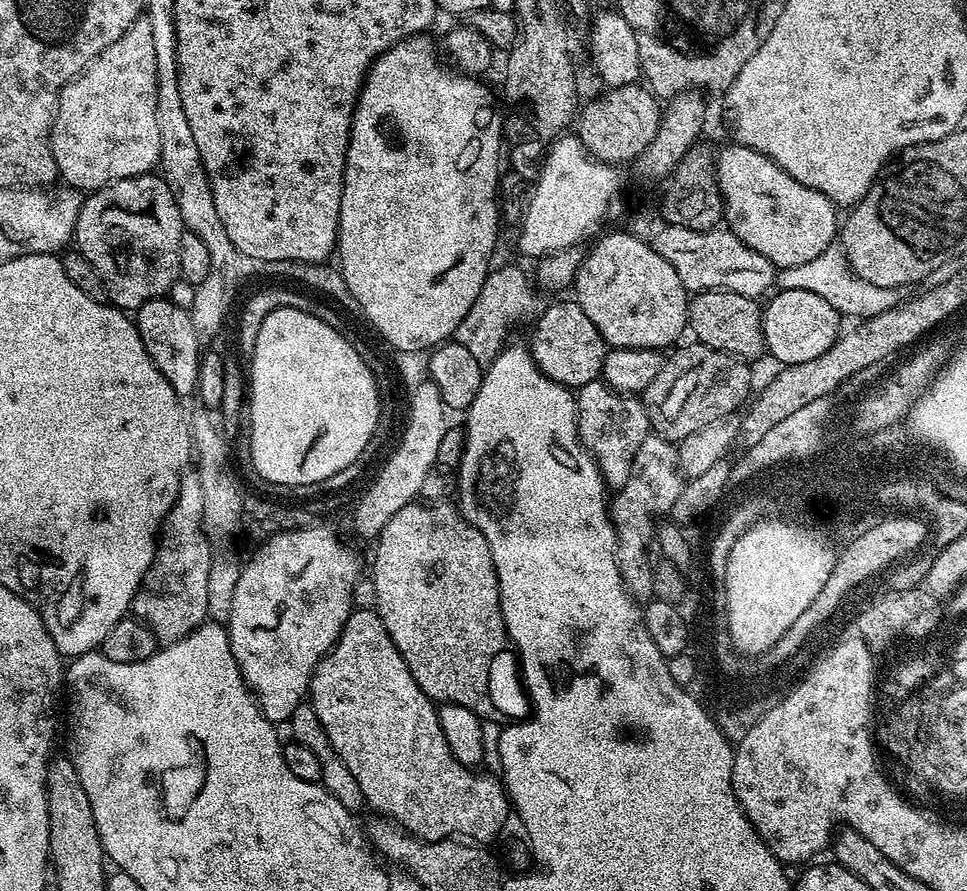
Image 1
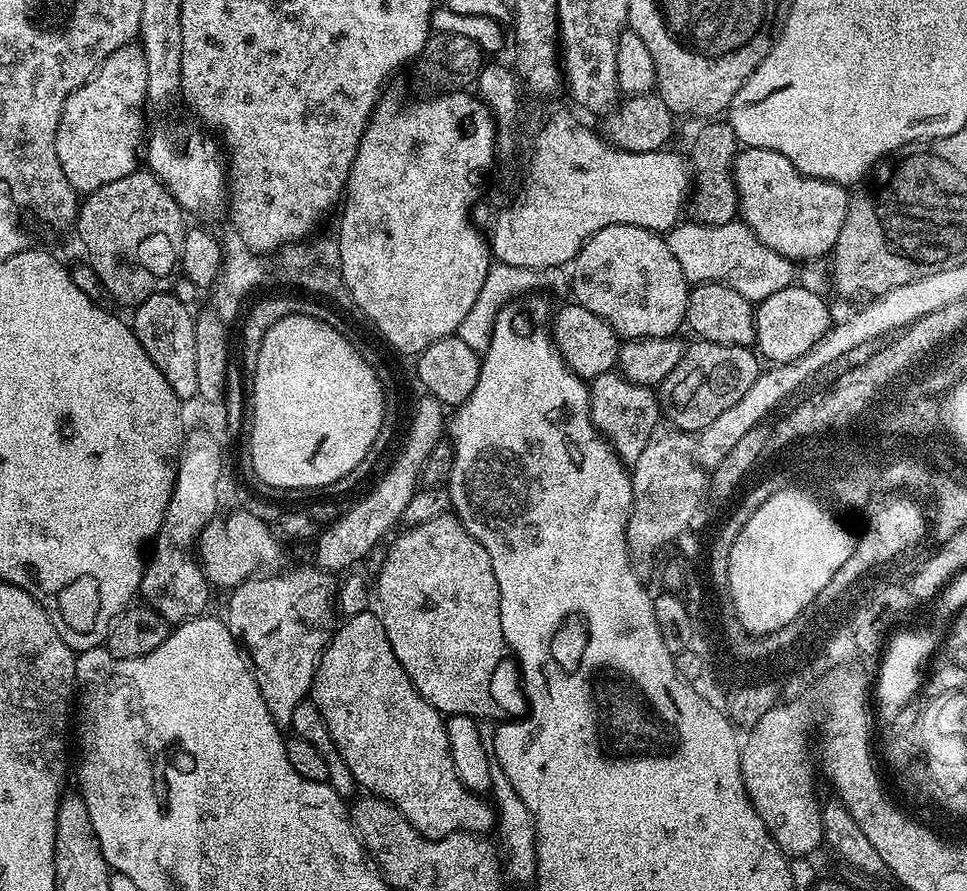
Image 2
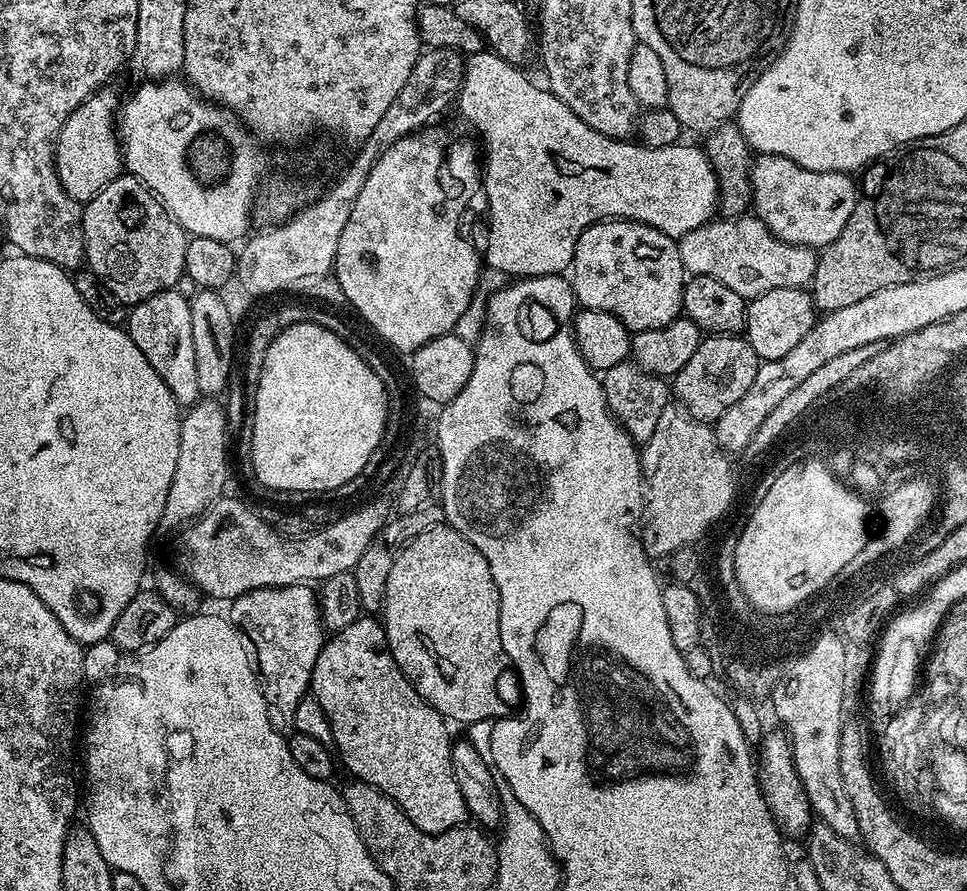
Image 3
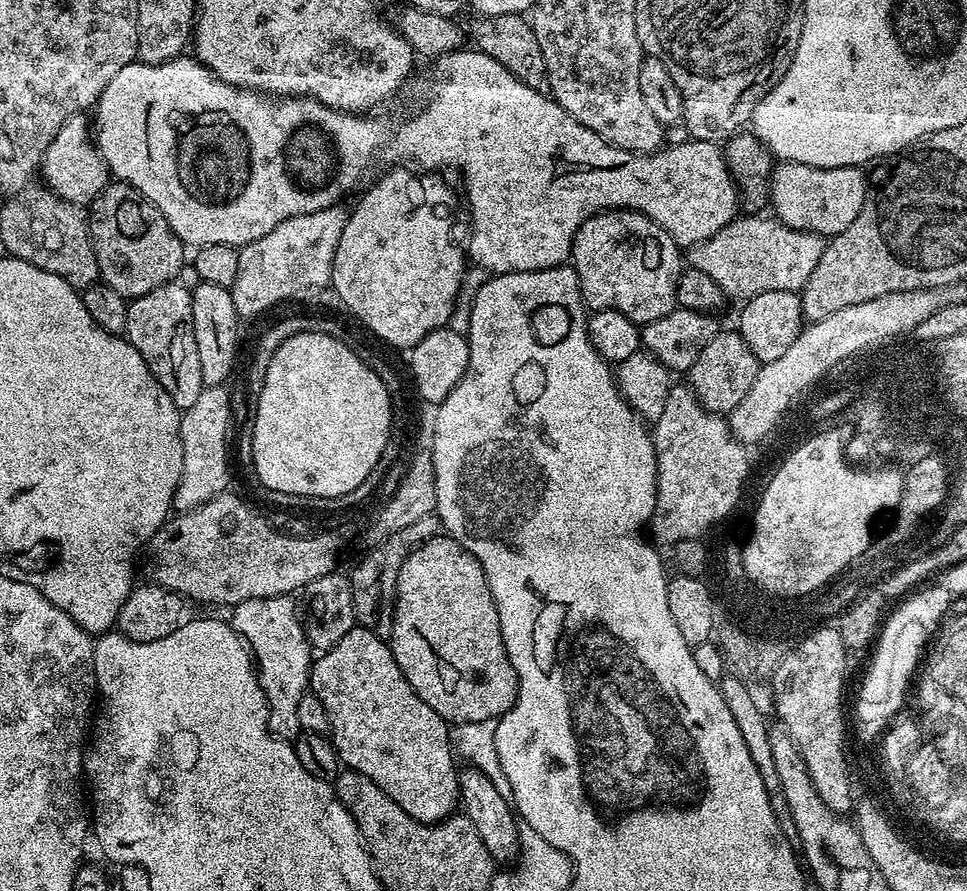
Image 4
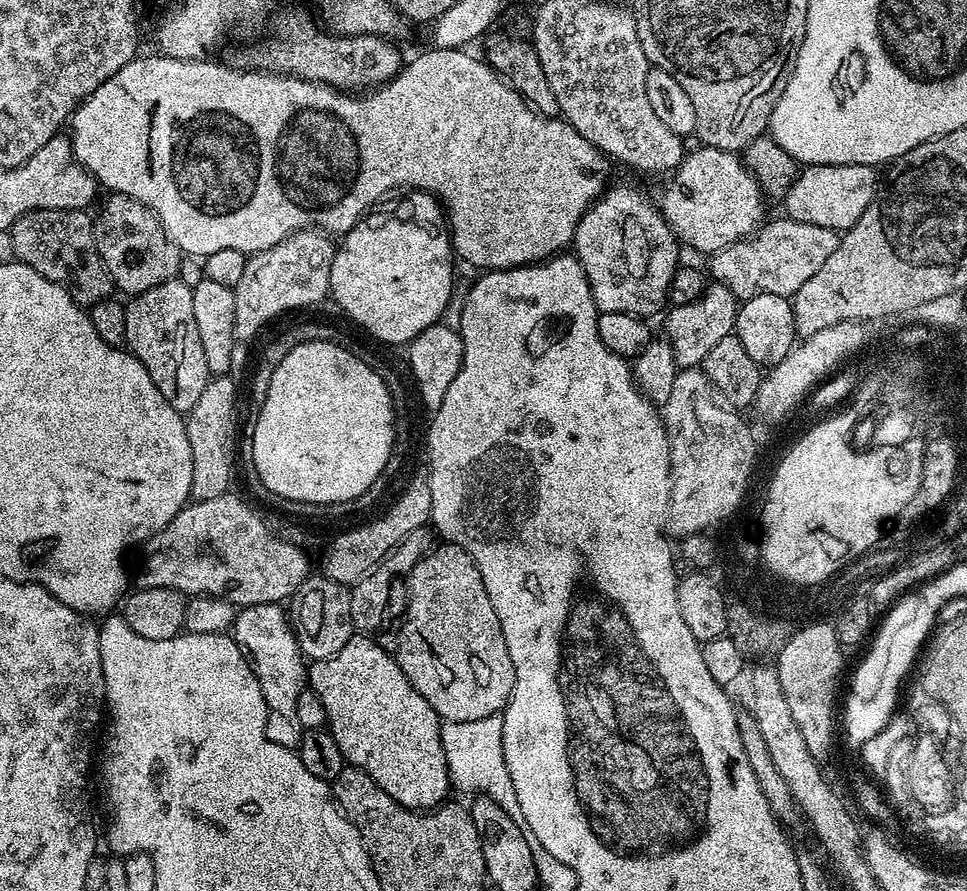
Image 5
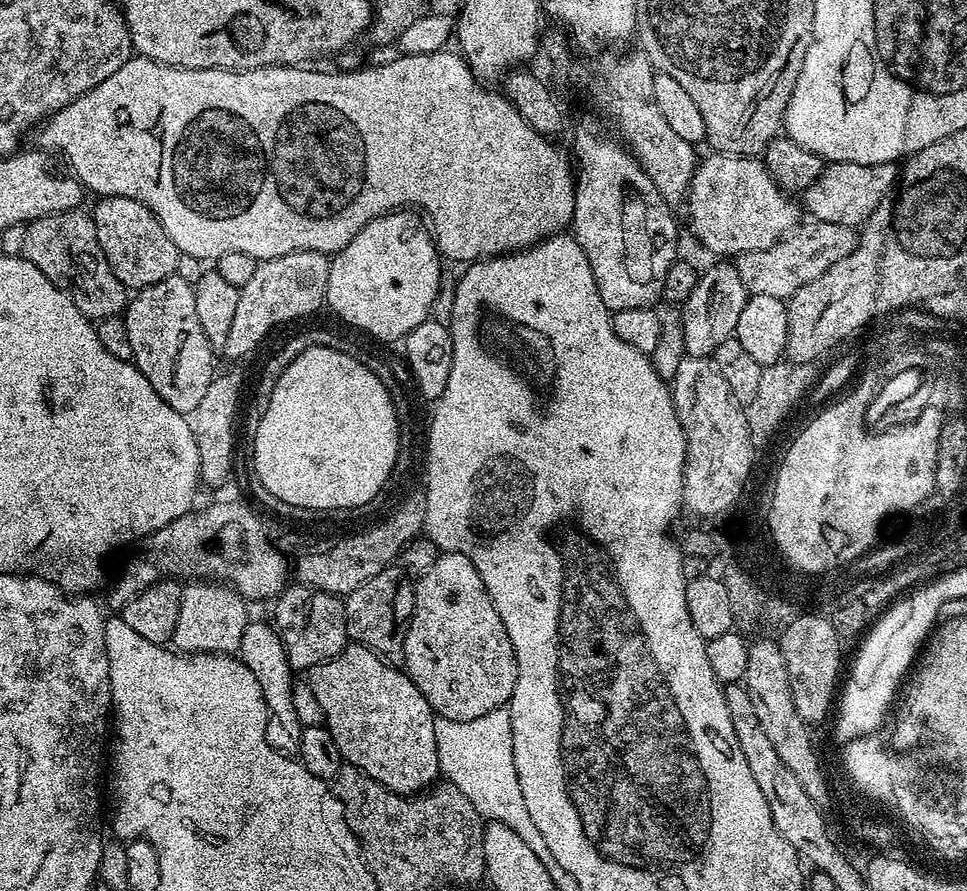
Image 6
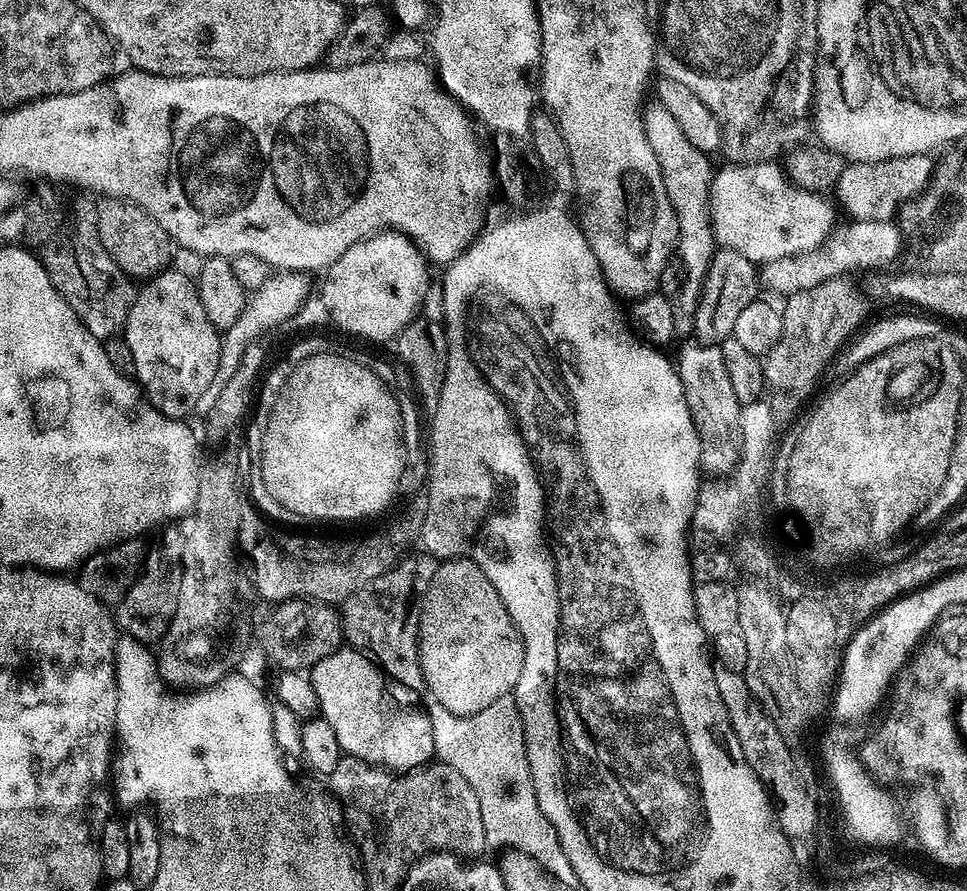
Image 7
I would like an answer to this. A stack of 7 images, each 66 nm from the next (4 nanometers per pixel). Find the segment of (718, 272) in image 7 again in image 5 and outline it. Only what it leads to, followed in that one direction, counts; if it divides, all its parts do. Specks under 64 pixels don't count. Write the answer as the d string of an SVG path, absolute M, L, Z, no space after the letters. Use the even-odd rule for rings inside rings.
M712 282L704 289L699 300L689 304L677 304L667 309L668 317L664 320L666 338L672 344L677 369L695 368L703 365L706 354L722 342L722 338L733 335L736 326L738 301L727 285Z

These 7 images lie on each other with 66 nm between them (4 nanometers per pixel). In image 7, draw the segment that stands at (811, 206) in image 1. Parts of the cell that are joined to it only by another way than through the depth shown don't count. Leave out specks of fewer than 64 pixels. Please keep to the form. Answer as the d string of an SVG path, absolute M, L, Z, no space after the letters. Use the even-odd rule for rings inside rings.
M914 154L913 156L899 156L889 160L879 160L878 162L852 162L842 170L842 176L838 178L834 189L835 203L845 208L847 214L853 220L892 220L897 215L901 204L906 200L918 196L928 184L929 177L932 176L934 160L928 154Z

